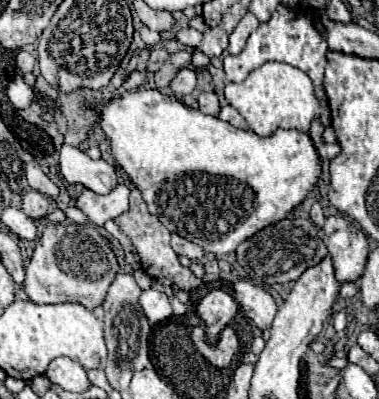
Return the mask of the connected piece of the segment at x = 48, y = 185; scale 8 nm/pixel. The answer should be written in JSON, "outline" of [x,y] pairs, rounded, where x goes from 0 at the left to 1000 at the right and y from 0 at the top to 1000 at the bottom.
{"outline":[[[74,406],[63,411],[63,431],[69,431],[69,451],[79,461],[84,476],[100,476],[132,496],[142,496],[153,486],[148,461],[111,431],[111,421],[100,416],[100,406]]]}

